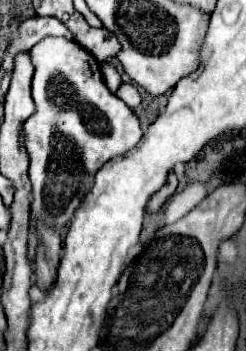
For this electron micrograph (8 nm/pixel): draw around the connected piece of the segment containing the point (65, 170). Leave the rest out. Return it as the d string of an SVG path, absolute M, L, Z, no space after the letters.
M45 37L39 45L31 51L31 61L35 65L33 75L33 101L35 101L35 115L27 119L23 127L25 133L25 147L29 153L29 177L33 183L33 203L31 203L31 227L29 227L29 259L35 267L35 251L37 251L37 227L35 223L47 223L49 227L61 229L65 227L75 209L79 207L85 193L91 189L95 173L113 157L125 155L131 147L139 143L143 137L141 125L137 115L119 99L115 97L101 77L101 63L79 43L69 41L65 37Z

